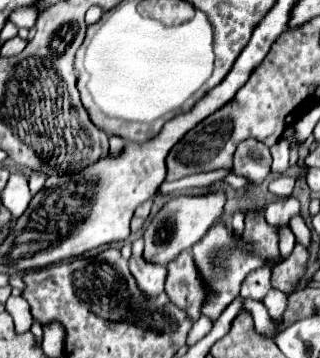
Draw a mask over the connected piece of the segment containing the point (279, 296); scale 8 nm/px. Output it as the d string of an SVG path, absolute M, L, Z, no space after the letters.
M271 288L264 298L263 303L266 305L269 316L273 321L278 323L278 321L282 320L282 315L287 305L287 296L283 292Z

